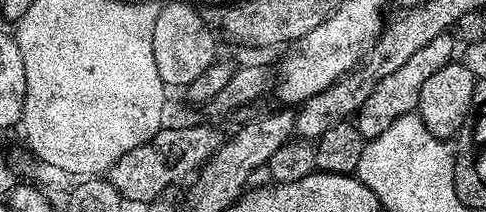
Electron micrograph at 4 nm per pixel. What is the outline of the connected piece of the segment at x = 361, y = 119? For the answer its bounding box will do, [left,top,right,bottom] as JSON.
[356,32,456,141]

